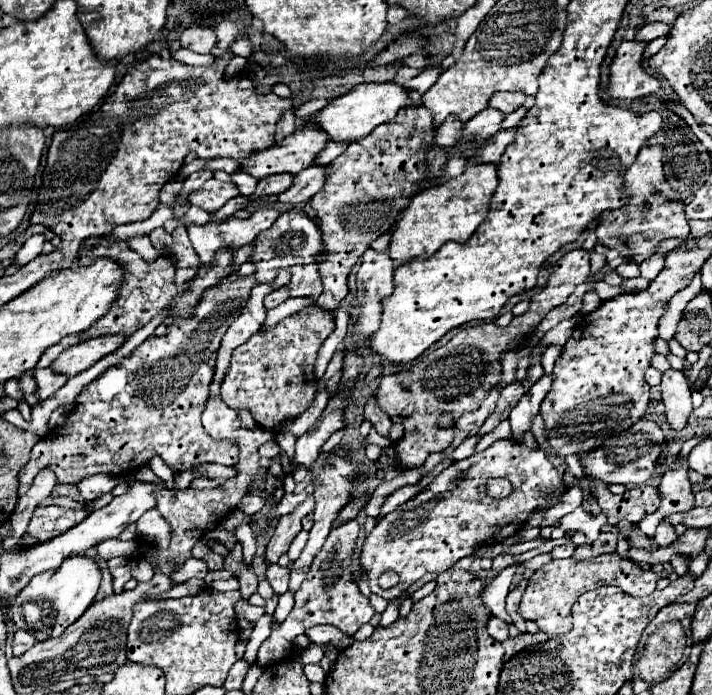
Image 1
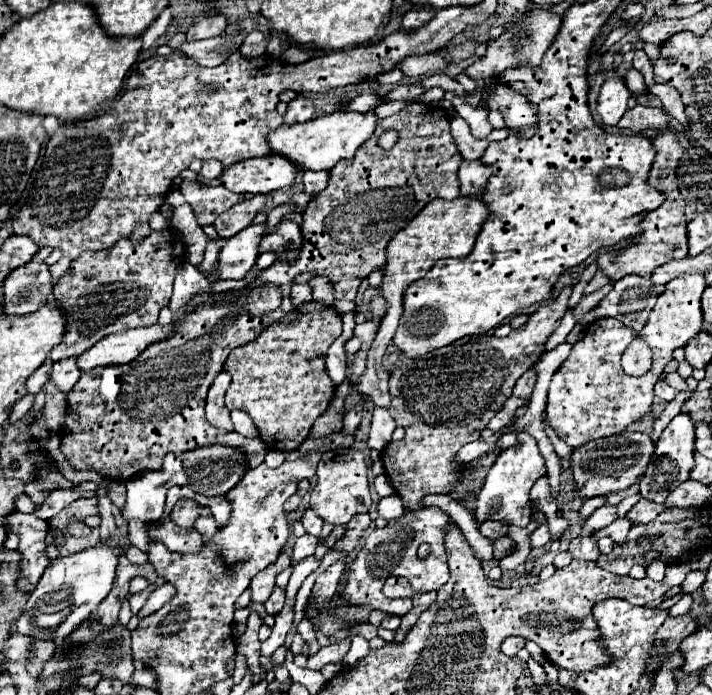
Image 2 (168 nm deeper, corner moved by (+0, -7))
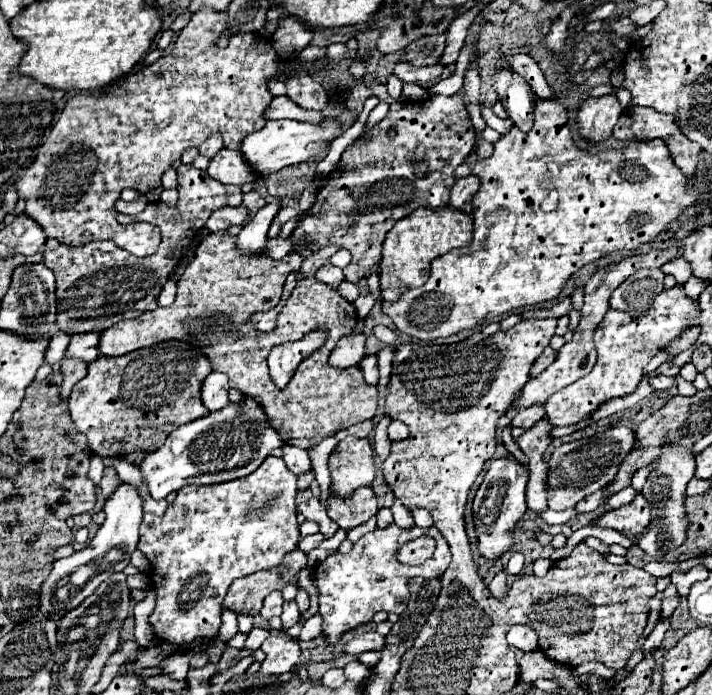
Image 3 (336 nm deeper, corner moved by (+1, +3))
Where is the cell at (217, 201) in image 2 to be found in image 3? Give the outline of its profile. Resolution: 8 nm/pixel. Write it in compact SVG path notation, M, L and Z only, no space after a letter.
M182 164L178 168L178 204L166 206L162 202L150 202L140 214L128 216L118 214L118 222L150 222L160 228L162 242L156 254L146 258L136 258L116 246L114 242L98 240L80 246L60 244L56 248L44 250L44 266L56 276L56 298L58 298L58 328L70 334L82 332L102 332L112 324L138 318L142 312L158 308L158 296L168 280L168 274L176 268L182 258L182 248L192 242L196 230L202 230L210 214L224 206L240 206L242 190L240 186L220 184L218 180L206 176L206 172L196 170L192 164Z

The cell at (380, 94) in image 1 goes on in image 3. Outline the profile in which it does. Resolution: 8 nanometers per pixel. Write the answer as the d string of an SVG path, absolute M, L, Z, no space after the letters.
M326 118L326 122L322 126L314 126L310 122L298 122L298 120L270 120L270 122L266 122L266 126L262 130L252 132L246 136L246 140L242 140L240 152L246 158L246 162L250 164L250 168L254 170L254 174L266 178L266 176L278 172L280 168L294 166L294 164L320 156L326 150L328 140L332 140L340 132L342 132L340 122L330 120L330 118Z

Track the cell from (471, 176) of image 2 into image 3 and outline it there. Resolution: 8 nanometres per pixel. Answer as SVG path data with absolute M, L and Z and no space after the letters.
M468 176L454 182L454 188L450 190L450 206L456 210L464 210L466 214L472 212L472 196L478 190L478 178Z

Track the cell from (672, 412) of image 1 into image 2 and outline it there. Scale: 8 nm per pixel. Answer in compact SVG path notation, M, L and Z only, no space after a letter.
M679 412L663 430L659 442L655 444L655 454L653 460L649 462L649 468L645 472L645 476L639 482L641 488L641 496L653 502L665 502L665 498L669 496L671 490L675 490L681 482L689 480L689 472L695 466L693 462L693 450L695 450L695 426L689 414Z

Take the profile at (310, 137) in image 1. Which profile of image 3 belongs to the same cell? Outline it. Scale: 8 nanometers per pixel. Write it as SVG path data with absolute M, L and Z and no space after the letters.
M226 148L210 160L206 174L222 184L236 184L236 186L258 180L258 176L252 172L244 156L238 150L226 150Z

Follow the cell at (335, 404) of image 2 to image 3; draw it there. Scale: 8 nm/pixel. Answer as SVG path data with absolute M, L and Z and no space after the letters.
M416 208L404 220L398 220L386 234L380 262L380 296L394 302L410 288L422 286L430 276L430 262L450 250L464 248L472 242L472 216L456 208Z

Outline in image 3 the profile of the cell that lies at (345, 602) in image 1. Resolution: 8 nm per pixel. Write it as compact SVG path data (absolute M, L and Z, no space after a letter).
M370 486L358 488L358 492L354 492L354 496L348 496L346 500L338 500L334 492L330 492L328 496L328 516L338 526L346 526L346 528L360 526L376 512L378 512L378 500Z

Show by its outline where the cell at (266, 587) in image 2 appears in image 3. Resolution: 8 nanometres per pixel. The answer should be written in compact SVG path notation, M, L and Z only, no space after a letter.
M294 550L290 552L290 556L286 554L284 562L278 568L270 568L236 580L230 586L226 600L222 602L222 610L232 610L236 614L248 616L258 614L266 594L282 590L288 584L298 584L298 574L302 568L308 568L308 558L304 552Z

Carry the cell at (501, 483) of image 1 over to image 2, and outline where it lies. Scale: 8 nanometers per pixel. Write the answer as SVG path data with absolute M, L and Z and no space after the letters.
M525 430L515 432L515 434L517 434L517 444L499 454L495 464L489 468L485 484L479 492L479 502L477 502L477 512L475 512L475 518L479 524L485 520L499 520L505 524L527 526L531 520L533 508L529 502L529 490L535 484L535 480L547 472L547 468L545 468L543 456L537 450L535 438Z

